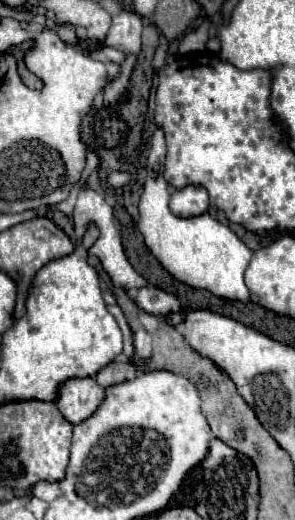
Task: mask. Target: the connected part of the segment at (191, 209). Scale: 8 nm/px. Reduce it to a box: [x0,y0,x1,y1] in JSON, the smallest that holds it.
[170,185,208,217]

